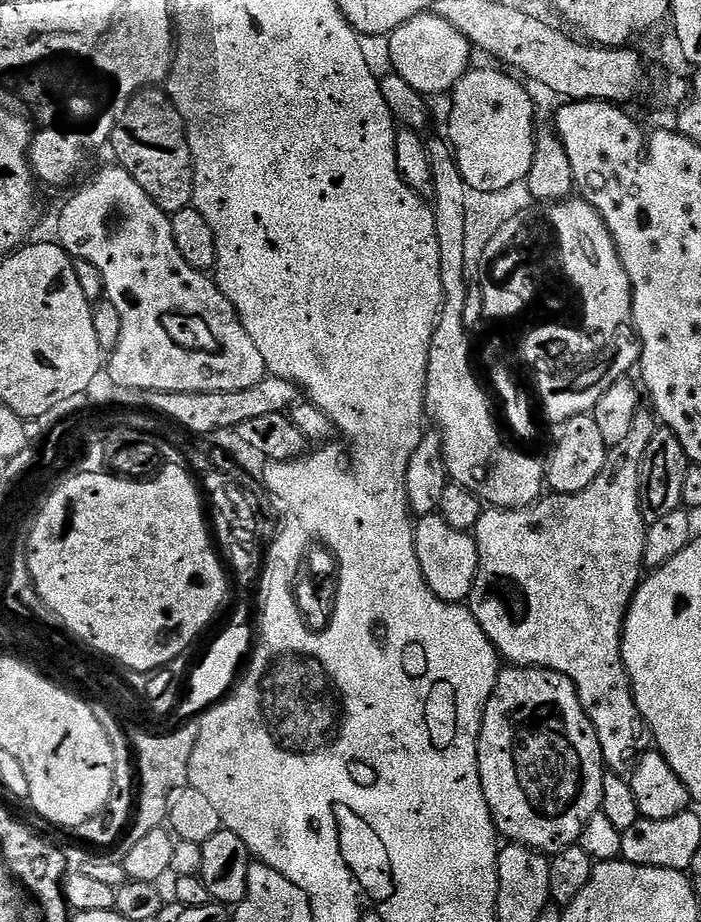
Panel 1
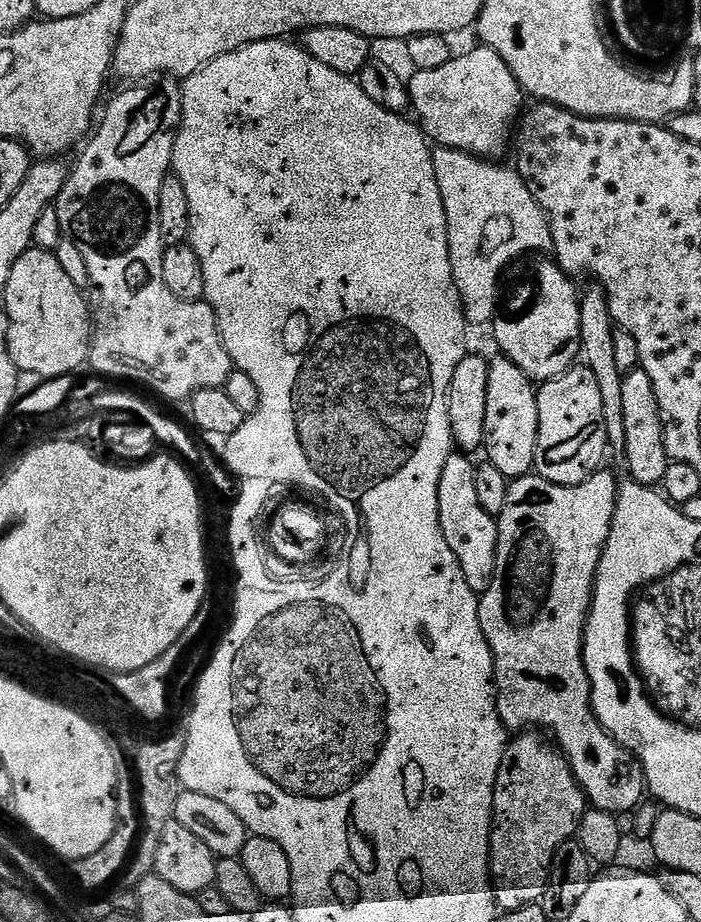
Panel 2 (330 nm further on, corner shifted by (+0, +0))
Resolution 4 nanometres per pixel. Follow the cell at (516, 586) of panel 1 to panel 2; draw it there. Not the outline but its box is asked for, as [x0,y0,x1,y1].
[479,470,646,814]

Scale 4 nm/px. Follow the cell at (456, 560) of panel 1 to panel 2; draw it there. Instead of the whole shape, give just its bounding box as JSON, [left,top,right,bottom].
[438,454,497,594]

